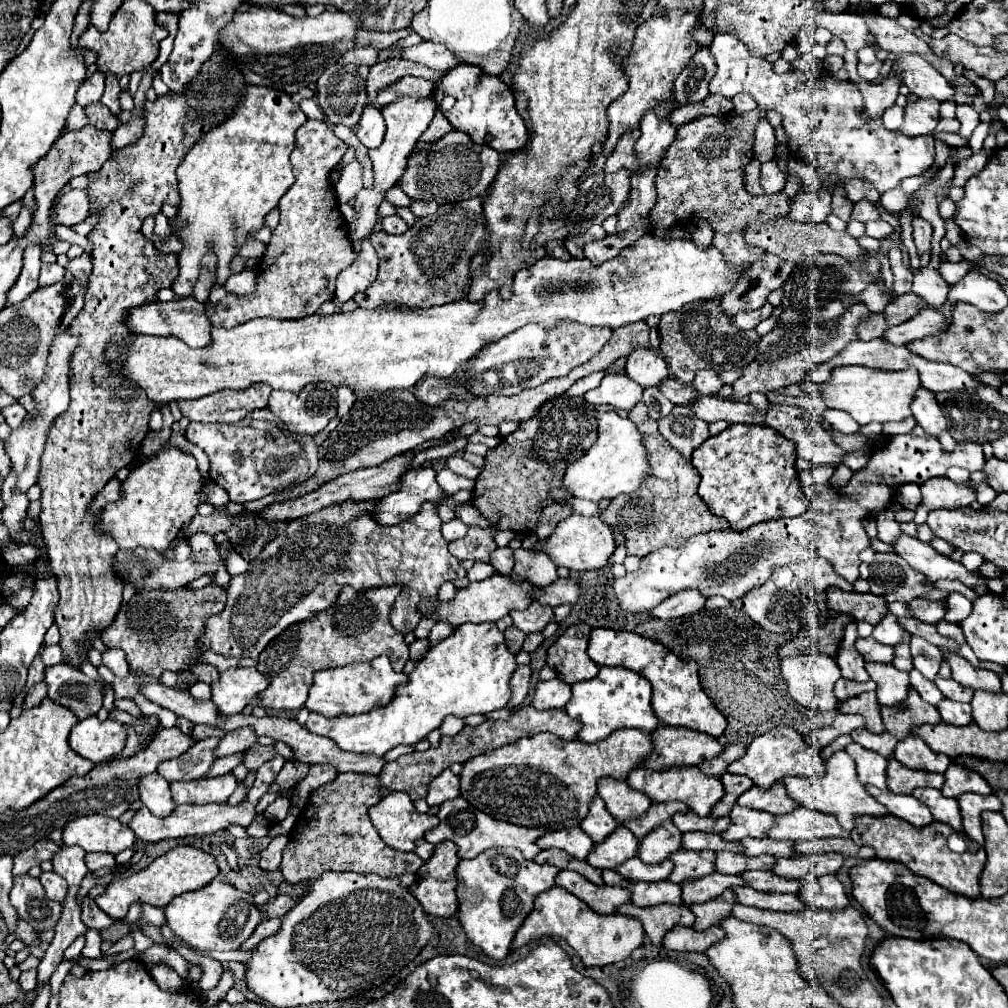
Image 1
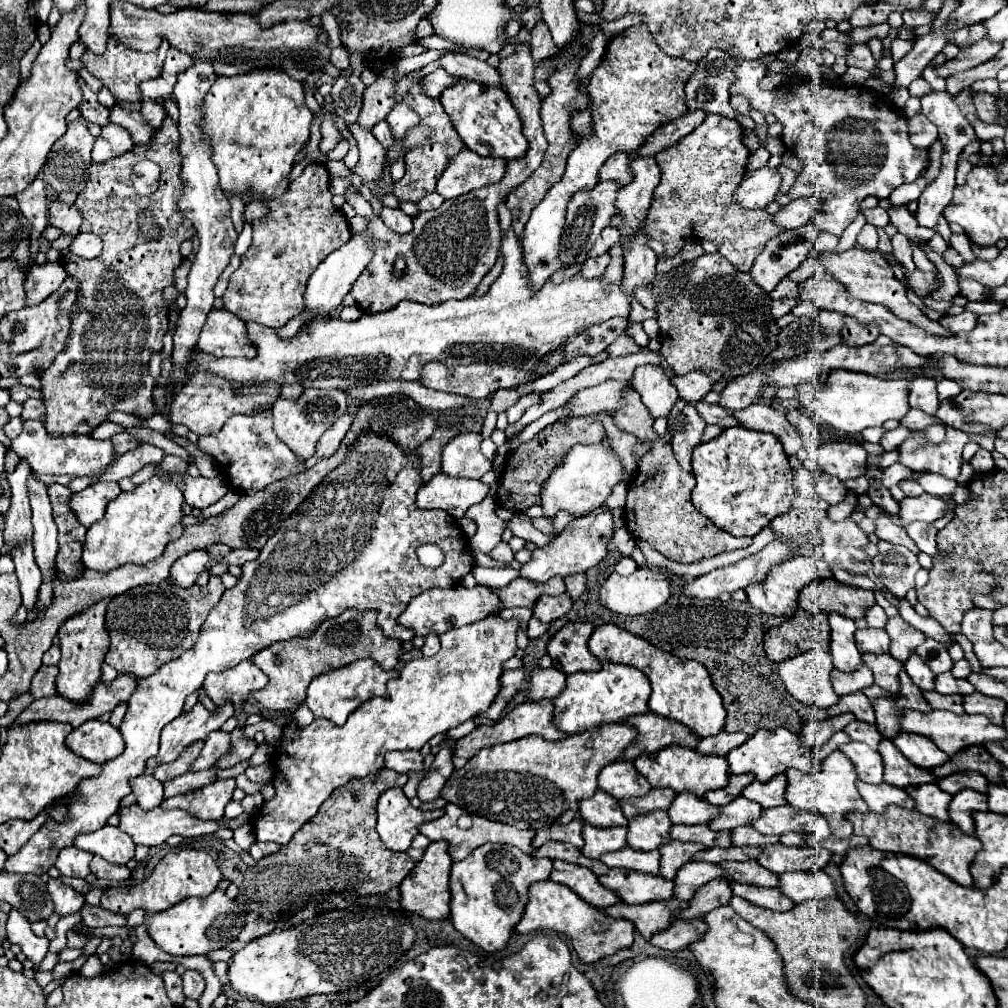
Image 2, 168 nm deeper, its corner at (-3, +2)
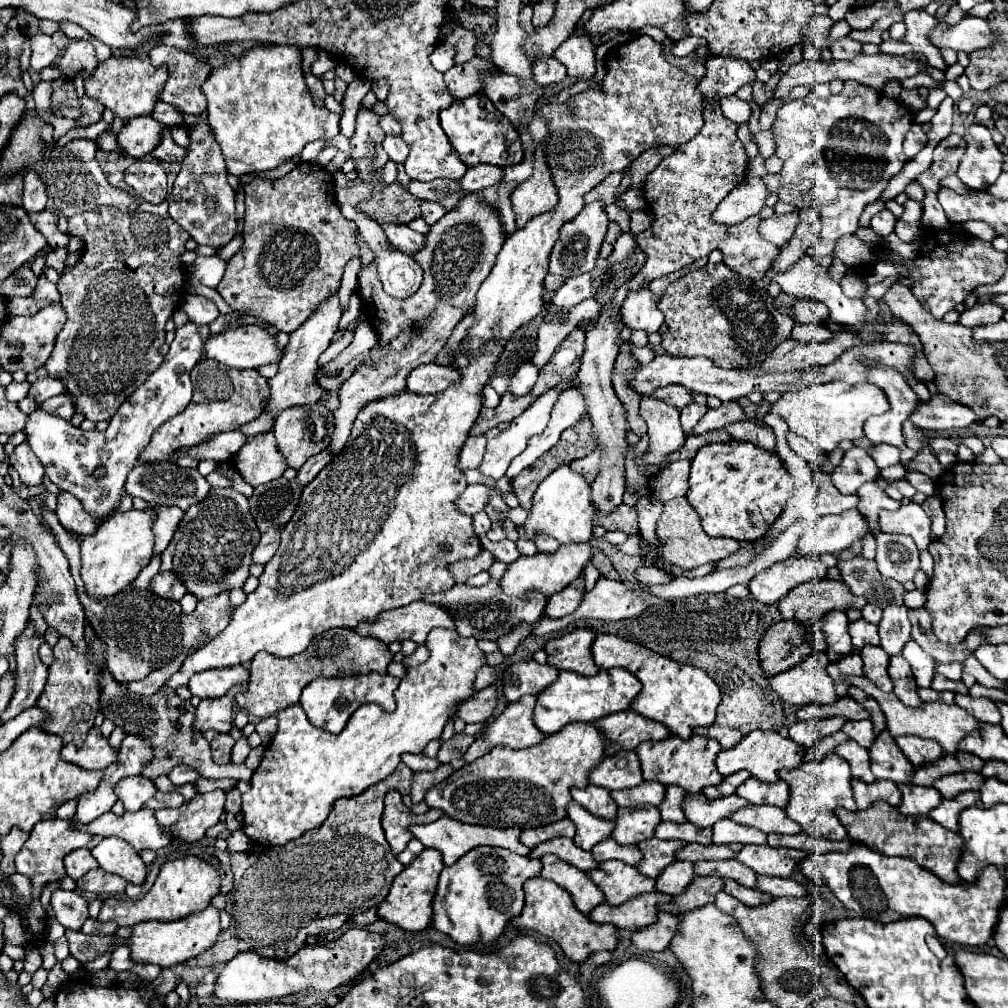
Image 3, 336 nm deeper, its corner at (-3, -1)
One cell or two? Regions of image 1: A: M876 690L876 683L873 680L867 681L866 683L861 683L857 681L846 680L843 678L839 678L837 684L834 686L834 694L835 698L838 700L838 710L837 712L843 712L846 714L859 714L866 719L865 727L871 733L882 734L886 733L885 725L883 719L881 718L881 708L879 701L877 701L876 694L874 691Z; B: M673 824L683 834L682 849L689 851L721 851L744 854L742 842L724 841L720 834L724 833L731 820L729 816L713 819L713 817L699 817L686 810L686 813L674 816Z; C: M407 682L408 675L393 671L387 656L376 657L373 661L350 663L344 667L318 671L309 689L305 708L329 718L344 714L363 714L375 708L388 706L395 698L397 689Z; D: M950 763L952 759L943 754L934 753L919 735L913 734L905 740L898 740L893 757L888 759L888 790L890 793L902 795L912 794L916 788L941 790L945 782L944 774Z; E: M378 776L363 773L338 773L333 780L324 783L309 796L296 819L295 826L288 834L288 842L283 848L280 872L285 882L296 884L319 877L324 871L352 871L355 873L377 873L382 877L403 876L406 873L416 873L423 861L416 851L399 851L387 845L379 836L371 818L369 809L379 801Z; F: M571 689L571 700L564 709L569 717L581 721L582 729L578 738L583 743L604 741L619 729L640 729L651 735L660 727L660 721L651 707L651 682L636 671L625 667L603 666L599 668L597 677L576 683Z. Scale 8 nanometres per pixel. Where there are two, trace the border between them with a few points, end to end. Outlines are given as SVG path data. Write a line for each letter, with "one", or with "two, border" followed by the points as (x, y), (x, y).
A: two, border (873, 692), (864, 691), (838, 702)
B: two, border (683, 834), (692, 831), (717, 832), (719, 834)
C: one
D: two, border (893, 758), (909, 768), (943, 774)
E: one
F: one

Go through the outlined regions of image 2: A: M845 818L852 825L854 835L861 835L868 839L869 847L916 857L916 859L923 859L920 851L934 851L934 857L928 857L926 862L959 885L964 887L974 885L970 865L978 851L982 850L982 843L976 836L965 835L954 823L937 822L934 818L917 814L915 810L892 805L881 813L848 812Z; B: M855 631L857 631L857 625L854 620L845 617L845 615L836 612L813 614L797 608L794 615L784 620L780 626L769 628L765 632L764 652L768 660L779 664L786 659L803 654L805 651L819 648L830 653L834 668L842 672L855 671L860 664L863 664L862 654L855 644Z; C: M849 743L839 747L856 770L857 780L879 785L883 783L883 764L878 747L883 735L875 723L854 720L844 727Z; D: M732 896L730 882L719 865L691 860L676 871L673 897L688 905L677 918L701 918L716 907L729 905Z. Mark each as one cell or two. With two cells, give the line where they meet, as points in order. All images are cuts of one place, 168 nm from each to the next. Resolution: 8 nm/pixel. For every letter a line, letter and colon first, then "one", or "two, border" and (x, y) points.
A: one
B: two, border (829, 614), (827, 616), (830, 637), (829, 651)
C: two, border (850, 740), (865, 742), (871, 748), (877, 750)
D: two, border (725, 878), (714, 878), (706, 882), (686, 901)

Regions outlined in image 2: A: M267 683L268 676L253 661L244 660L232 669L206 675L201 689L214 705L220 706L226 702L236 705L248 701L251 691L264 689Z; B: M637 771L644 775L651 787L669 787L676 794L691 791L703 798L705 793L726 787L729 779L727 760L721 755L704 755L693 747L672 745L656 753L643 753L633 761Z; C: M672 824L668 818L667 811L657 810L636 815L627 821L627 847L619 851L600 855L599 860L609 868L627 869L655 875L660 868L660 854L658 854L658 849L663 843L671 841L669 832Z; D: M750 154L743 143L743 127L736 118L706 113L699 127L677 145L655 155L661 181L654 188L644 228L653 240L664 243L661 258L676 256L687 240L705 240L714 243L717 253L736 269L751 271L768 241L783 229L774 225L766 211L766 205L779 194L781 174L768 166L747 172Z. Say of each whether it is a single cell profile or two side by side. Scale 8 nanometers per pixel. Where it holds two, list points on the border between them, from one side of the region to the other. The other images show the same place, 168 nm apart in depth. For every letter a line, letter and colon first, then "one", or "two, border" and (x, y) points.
A: one
B: one
C: two, border (627, 846), (629, 845), (638, 850), (657, 850)
D: two, border (747, 172), (735, 188), (732, 197), (744, 209), (765, 208)

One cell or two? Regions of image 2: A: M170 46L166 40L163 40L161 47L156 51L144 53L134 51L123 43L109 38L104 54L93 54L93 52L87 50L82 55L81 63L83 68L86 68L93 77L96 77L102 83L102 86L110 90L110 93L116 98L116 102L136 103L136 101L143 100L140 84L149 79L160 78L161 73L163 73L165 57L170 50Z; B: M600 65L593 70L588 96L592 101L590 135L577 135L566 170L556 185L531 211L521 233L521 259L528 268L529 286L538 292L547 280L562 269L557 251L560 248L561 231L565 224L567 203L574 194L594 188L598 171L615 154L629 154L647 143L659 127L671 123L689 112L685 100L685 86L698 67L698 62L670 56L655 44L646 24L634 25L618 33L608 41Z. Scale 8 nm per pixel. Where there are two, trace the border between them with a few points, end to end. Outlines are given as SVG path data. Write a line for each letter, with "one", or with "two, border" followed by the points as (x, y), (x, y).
A: one
B: one

